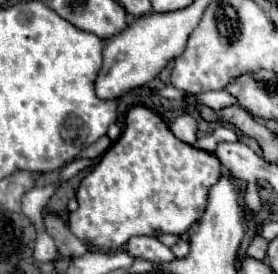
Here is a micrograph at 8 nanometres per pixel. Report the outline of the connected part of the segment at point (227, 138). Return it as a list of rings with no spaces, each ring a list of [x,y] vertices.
[[[219,126],[219,128],[217,128],[209,138],[213,140],[213,146],[217,146],[219,142],[235,142],[235,140],[237,140],[235,132],[229,130],[227,126]]]

